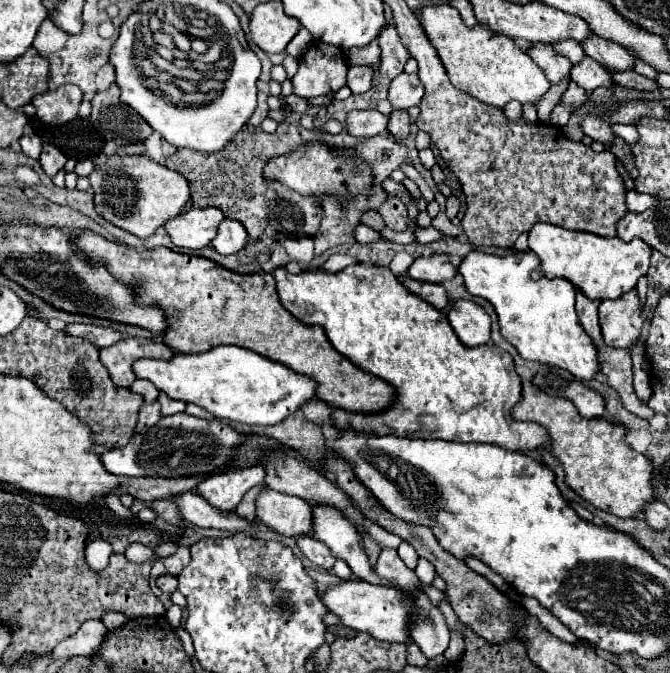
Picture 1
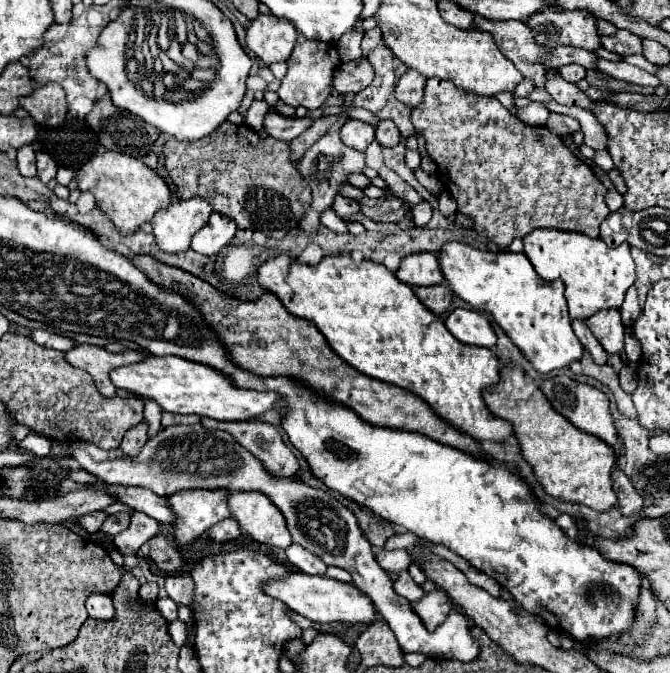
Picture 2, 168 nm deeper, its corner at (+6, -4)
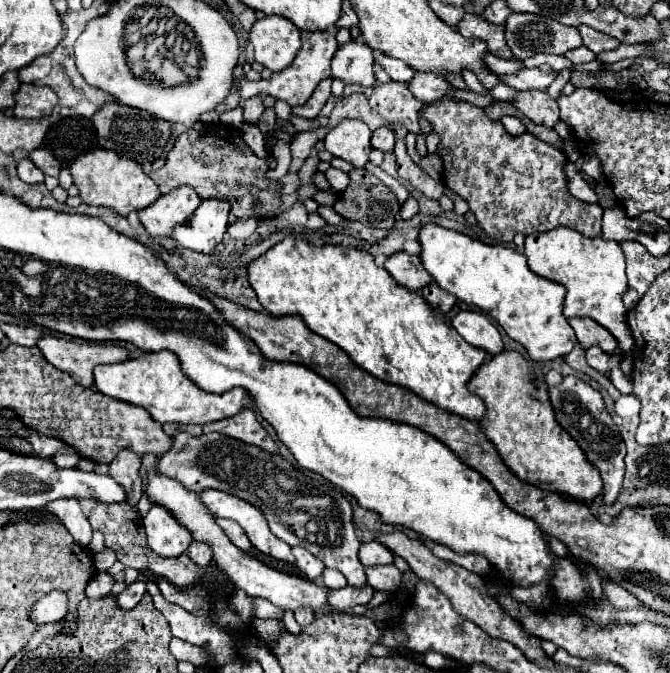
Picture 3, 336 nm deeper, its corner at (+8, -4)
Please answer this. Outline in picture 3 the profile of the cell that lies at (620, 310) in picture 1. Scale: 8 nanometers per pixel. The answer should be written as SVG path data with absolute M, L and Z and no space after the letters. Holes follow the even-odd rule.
M572 318L568 322L574 328L576 338L584 350L588 350L590 346L600 346L606 354L612 354L618 348L618 342L614 340L614 336L598 322L588 318Z

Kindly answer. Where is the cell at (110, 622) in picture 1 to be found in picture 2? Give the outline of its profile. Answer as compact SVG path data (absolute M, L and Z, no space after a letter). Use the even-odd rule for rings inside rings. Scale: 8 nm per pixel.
M92 594L86 600L86 608L88 608L88 616L94 620L112 620L116 614L112 596L108 594Z

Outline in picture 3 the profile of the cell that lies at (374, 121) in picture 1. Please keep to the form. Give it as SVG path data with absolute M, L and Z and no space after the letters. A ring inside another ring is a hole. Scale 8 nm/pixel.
M344 120L324 138L324 148L352 164L354 168L364 168L372 152L370 128L360 120Z

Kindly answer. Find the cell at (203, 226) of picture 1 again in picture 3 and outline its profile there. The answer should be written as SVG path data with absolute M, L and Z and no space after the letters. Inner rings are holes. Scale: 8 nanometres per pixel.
M180 186L168 194L162 194L154 204L138 212L144 228L154 236L170 236L176 224L182 224L200 206L200 196L194 188Z

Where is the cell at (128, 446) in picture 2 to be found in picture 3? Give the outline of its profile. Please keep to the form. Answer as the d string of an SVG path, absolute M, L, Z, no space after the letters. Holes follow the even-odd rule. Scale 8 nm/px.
M122 450L116 460L110 464L110 476L124 488L124 492L128 492L128 504L132 508L136 508L138 500L142 498L142 480L138 478L138 468L140 468L140 456L130 452L130 450Z

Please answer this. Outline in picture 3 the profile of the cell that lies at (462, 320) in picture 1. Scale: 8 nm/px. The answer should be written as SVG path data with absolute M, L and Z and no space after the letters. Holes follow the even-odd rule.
M458 312L452 320L452 326L460 332L460 336L486 350L488 354L500 354L504 350L502 338L498 328L492 324L492 320L480 312Z

